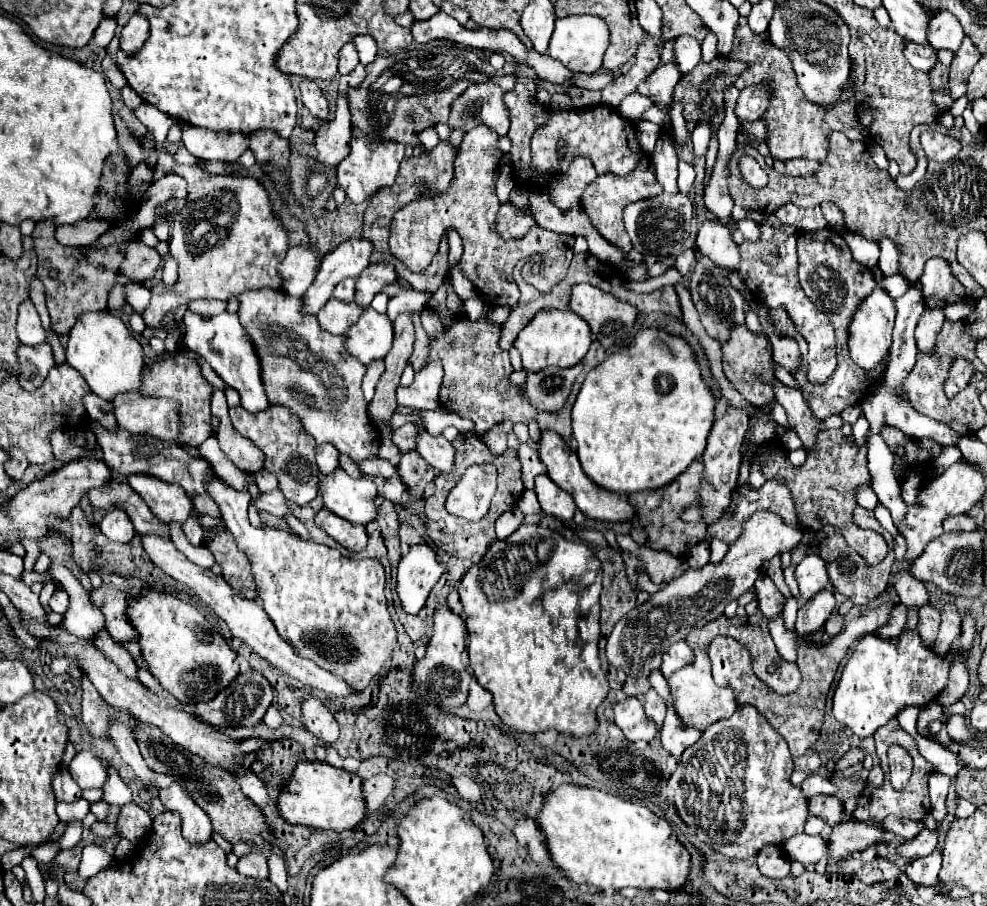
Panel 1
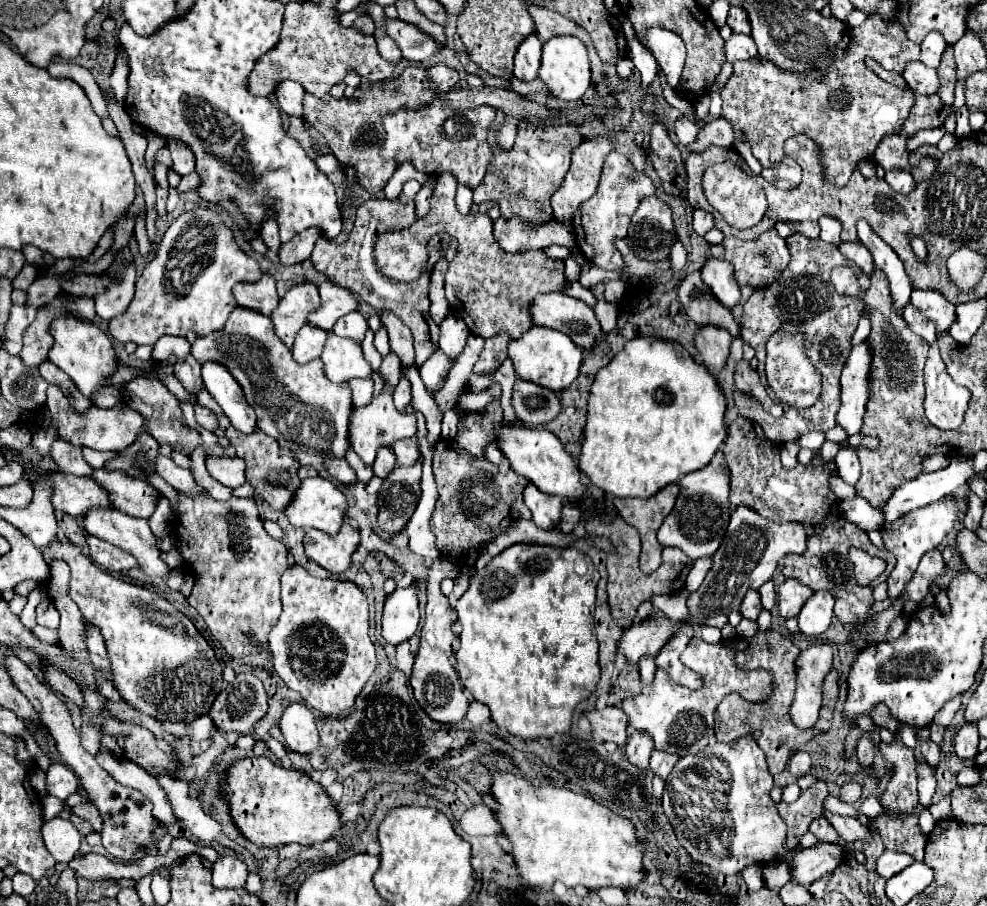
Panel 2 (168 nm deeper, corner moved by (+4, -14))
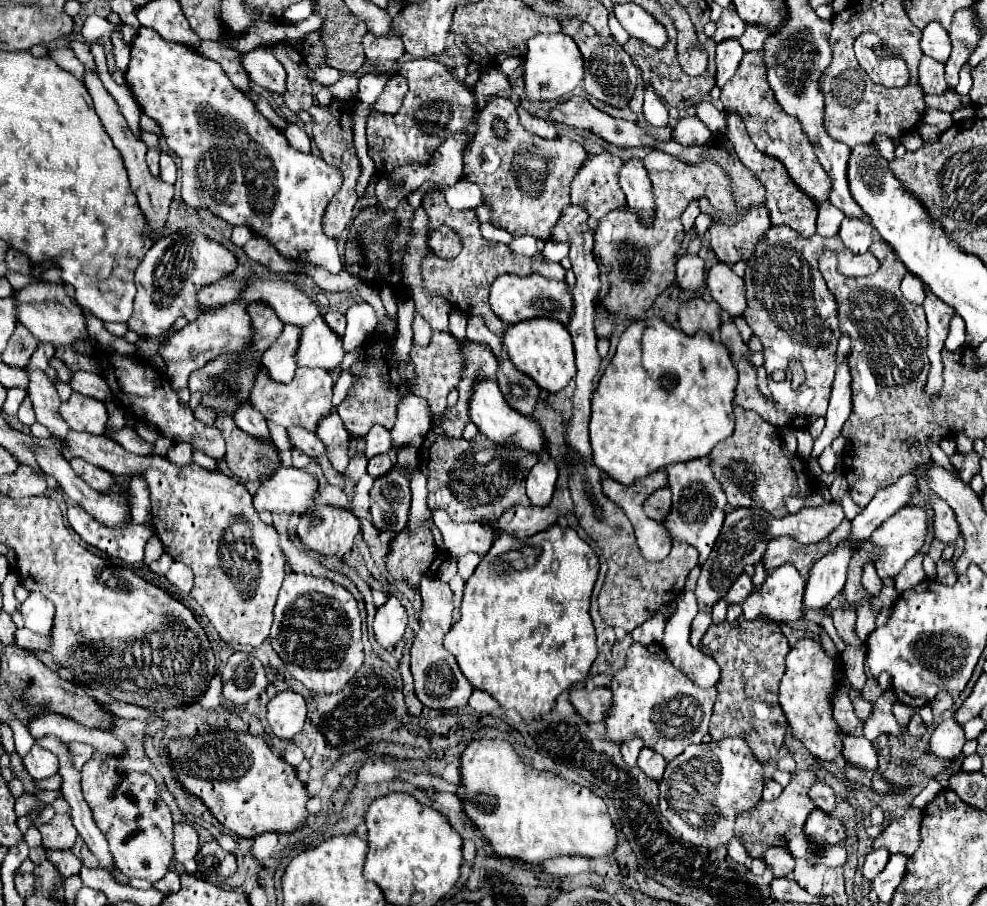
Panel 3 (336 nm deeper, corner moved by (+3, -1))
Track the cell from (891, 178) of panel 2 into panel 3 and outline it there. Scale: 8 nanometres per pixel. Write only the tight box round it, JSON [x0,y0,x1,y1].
[875,133,895,161]

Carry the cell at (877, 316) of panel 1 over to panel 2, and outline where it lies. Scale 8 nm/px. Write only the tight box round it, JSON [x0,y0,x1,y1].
[836,342,872,436]

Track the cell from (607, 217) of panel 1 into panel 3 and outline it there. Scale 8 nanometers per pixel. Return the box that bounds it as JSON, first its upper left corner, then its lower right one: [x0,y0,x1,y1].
[571,153,627,231]

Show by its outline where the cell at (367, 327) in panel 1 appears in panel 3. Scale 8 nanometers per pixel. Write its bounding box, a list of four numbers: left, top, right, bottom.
[297,319,345,371]

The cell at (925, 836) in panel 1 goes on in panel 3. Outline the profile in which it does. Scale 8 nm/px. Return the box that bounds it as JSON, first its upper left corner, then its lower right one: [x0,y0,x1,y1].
[863,849,891,881]

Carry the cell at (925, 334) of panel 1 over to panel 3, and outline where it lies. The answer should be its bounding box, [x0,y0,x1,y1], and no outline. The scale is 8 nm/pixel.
[901,275,925,305]

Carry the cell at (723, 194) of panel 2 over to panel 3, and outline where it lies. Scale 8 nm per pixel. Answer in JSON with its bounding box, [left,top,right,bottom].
[593,149,737,339]

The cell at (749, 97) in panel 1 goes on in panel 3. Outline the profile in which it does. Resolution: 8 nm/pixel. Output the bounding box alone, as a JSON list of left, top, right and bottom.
[673,117,711,145]

